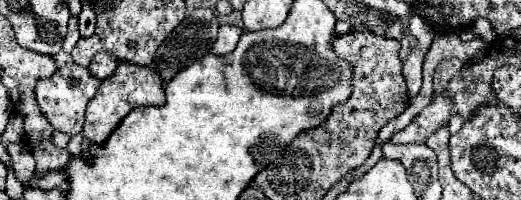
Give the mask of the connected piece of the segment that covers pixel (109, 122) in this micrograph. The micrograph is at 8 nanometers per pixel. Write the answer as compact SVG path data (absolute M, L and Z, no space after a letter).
M120 62L116 72L102 80L96 96L88 102L86 108L86 124L84 124L84 144L82 144L82 156L88 156L88 144L90 142L98 142L102 144L110 132L116 128L116 124L136 106L162 106L166 102L166 94L164 94L164 82L160 78L160 74L154 68L146 68L146 66L138 66L132 62Z

